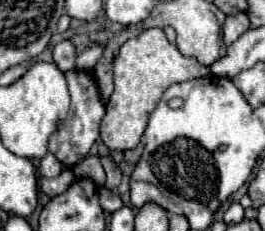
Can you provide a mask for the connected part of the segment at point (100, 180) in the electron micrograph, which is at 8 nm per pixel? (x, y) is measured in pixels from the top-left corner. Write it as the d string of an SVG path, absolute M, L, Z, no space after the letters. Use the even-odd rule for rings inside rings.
M87 156L85 160L81 160L75 168L73 168L73 174L77 180L93 180L97 190L101 190L105 186L105 170L103 166L99 164L99 156Z

